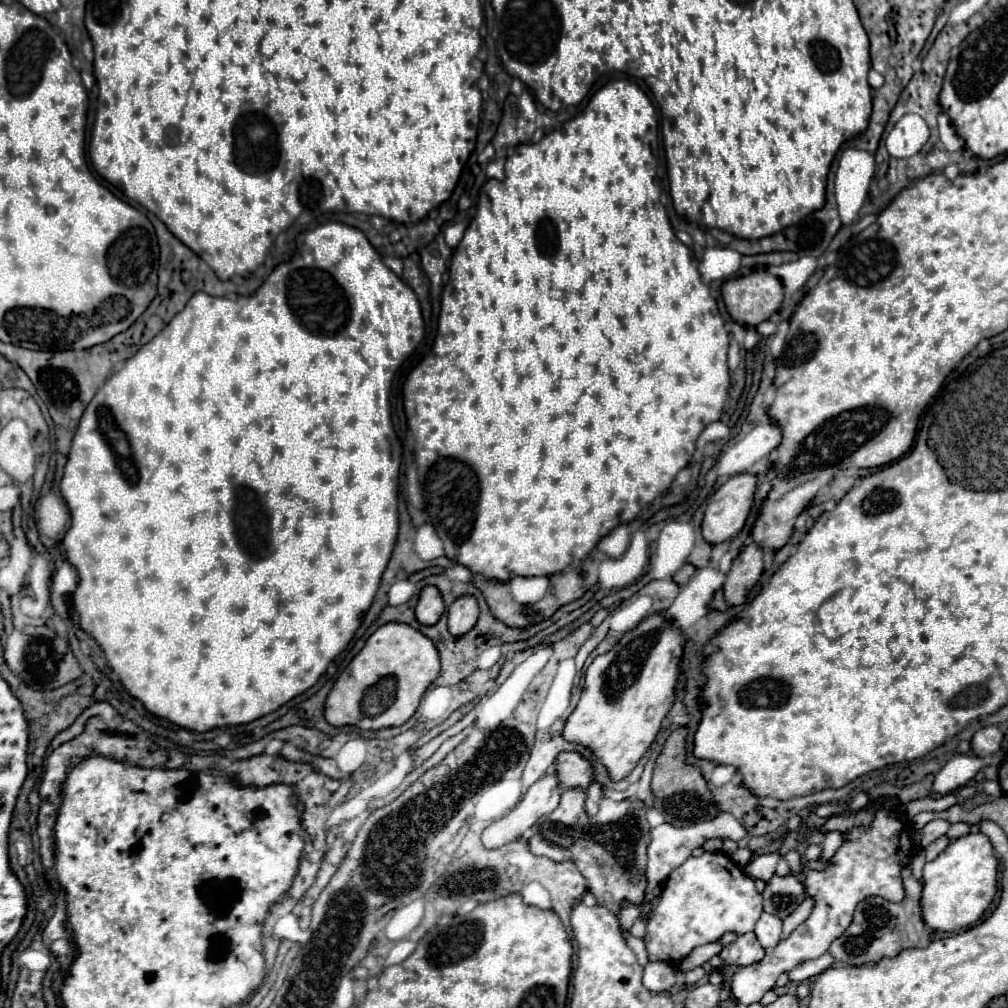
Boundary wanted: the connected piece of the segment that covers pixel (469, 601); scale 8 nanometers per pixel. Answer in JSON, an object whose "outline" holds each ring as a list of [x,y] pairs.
{"outline":[[[472,596],[458,598],[448,608],[448,630],[452,636],[460,638],[460,634],[468,634],[478,620],[478,604]]]}

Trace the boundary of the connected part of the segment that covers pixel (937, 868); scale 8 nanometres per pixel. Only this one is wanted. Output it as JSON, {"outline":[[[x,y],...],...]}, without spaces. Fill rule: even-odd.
{"outline":[[[982,832],[952,840],[946,850],[924,866],[922,916],[928,928],[940,932],[968,930],[980,922],[996,896],[998,858],[990,838]]]}

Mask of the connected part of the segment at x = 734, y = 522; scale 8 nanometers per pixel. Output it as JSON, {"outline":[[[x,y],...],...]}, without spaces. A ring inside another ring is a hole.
{"outline":[[[736,474],[710,498],[702,522],[702,536],[710,544],[732,540],[746,524],[748,512],[754,506],[758,476]]]}

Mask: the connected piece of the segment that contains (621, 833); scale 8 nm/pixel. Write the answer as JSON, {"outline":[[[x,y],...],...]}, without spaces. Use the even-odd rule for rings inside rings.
{"outline":[[[572,788],[562,792],[560,806],[540,818],[528,836],[532,854],[546,856],[554,862],[574,860],[588,880],[590,892],[598,904],[620,916],[624,904],[644,906],[646,896],[646,864],[650,824],[646,818],[648,806],[642,800],[612,800],[602,796],[596,816],[586,814],[586,790]]]}

